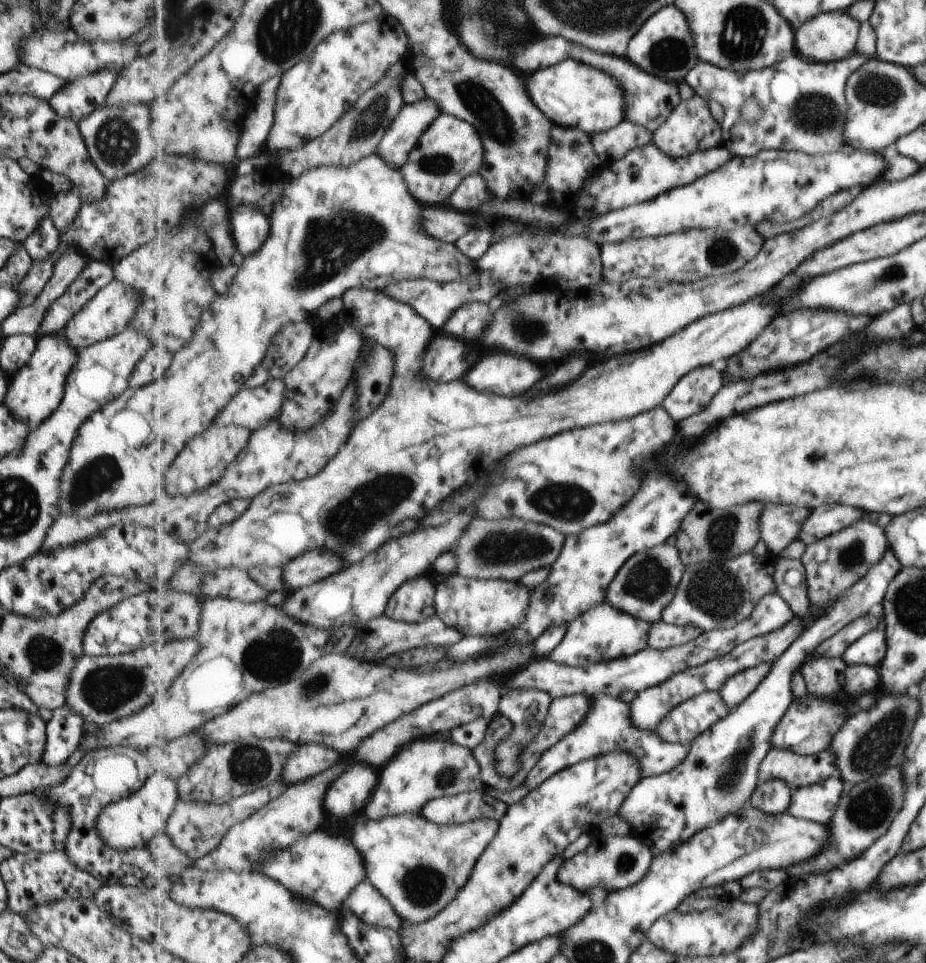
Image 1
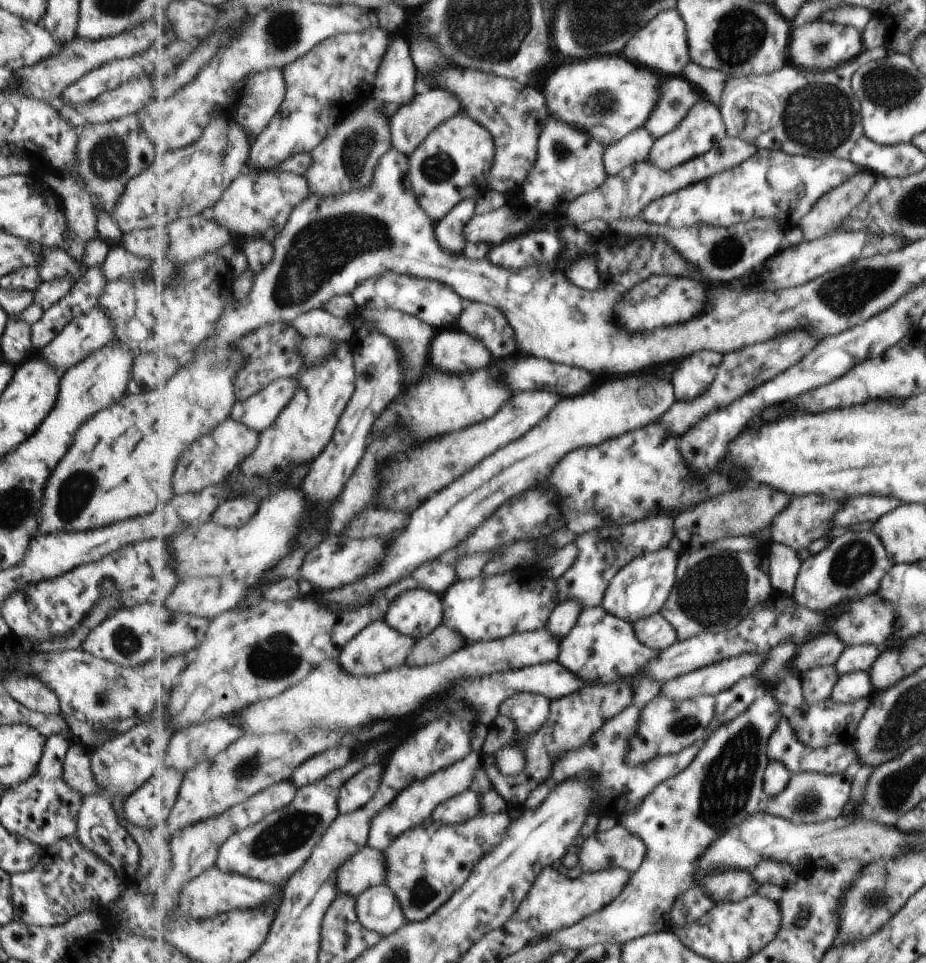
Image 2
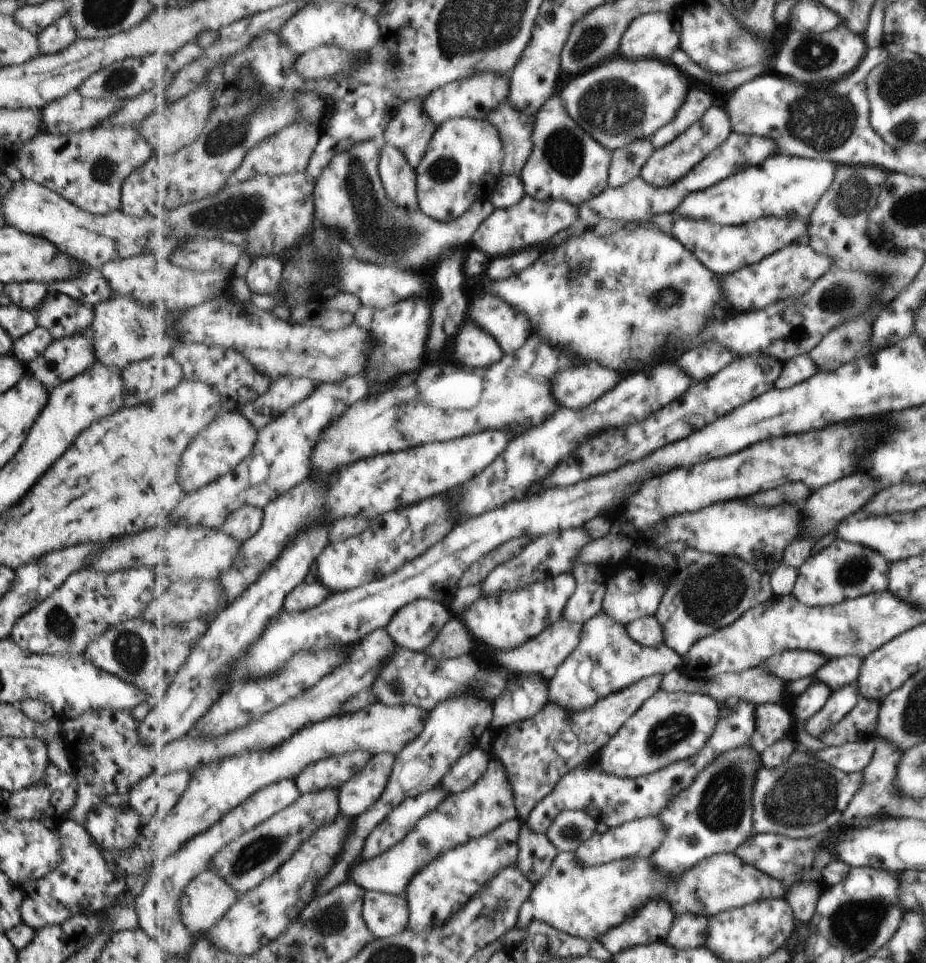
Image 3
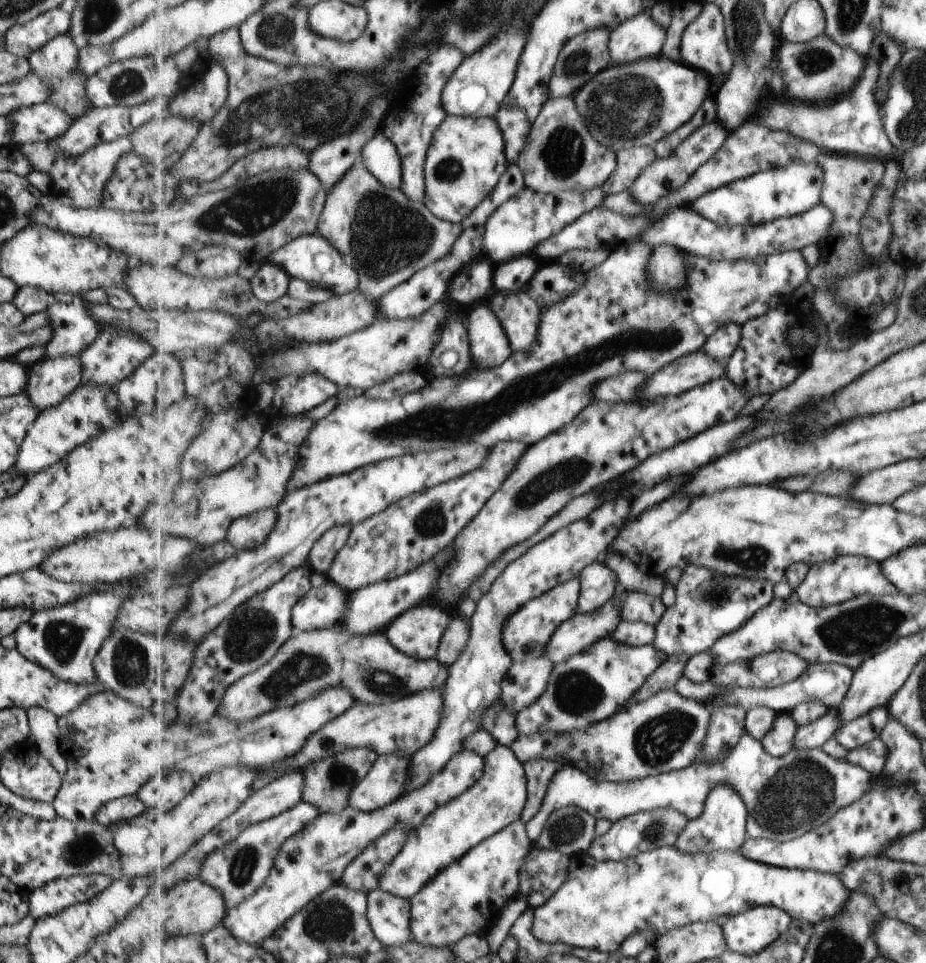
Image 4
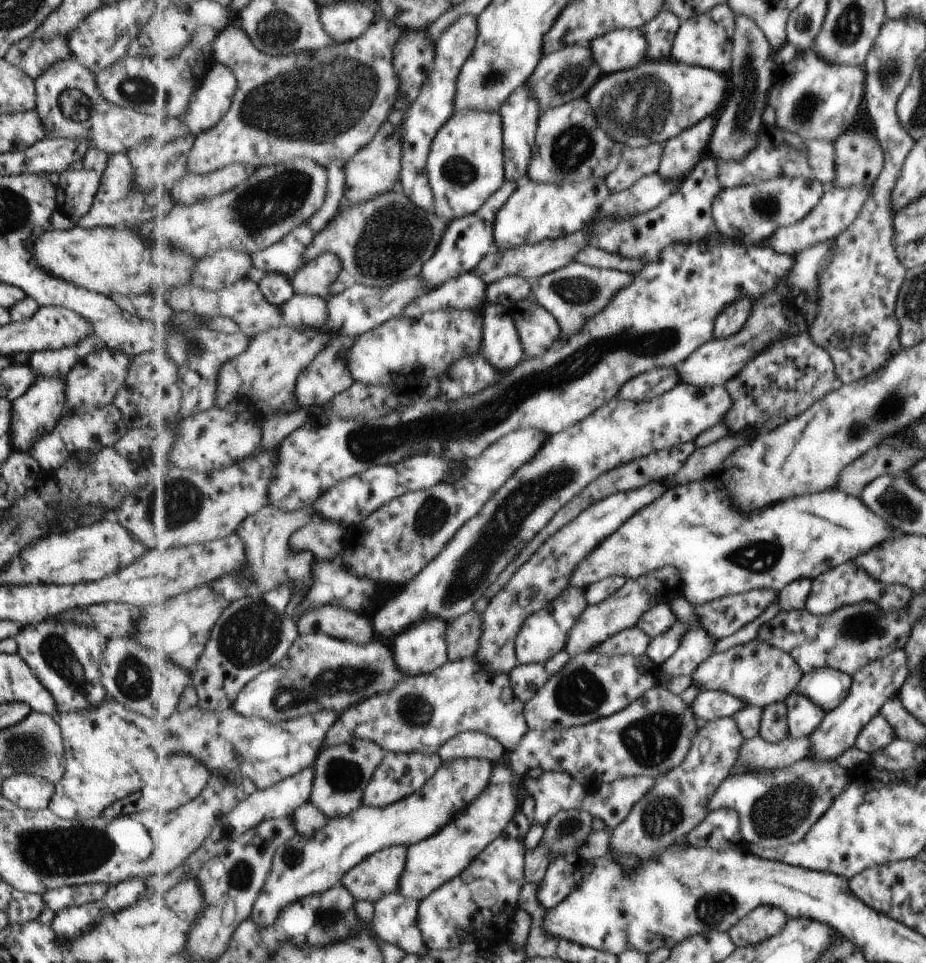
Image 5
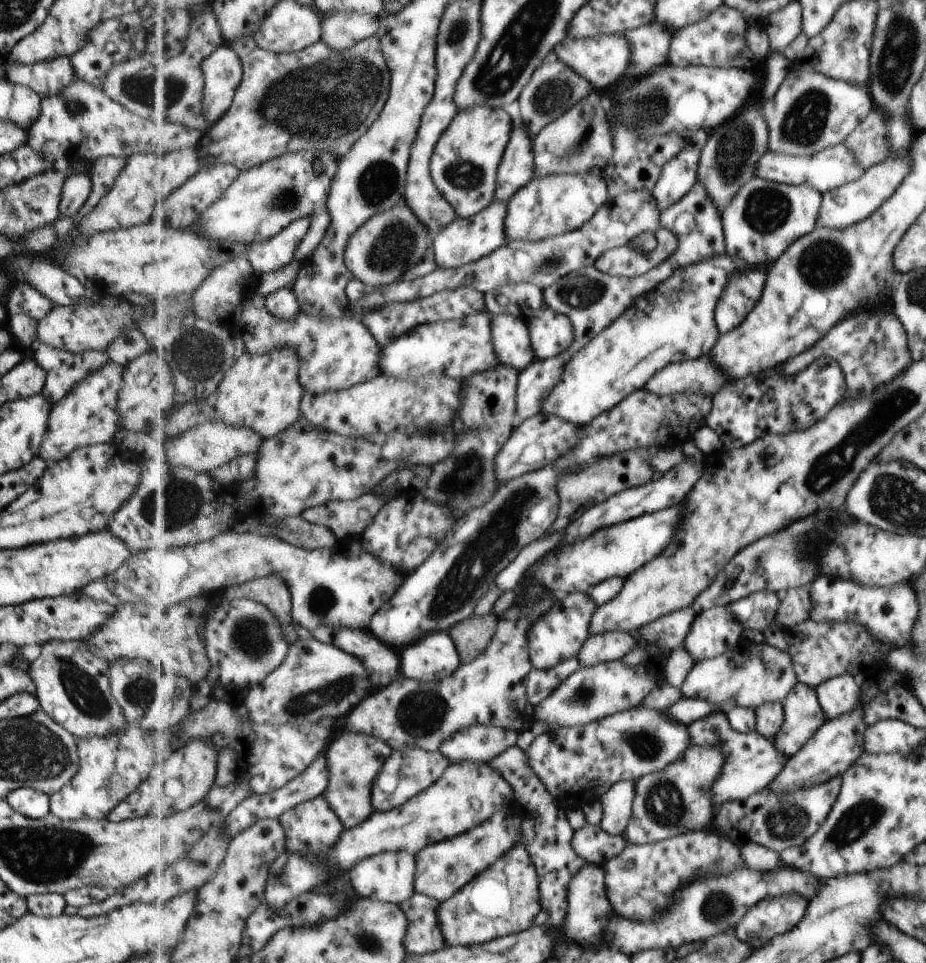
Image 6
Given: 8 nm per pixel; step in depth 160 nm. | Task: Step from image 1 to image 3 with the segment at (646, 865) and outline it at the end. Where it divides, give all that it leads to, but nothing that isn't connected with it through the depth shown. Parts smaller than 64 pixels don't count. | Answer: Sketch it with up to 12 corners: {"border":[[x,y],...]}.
{"border":[[661,817],[593,835],[576,854],[587,866],[649,858],[668,828]]}

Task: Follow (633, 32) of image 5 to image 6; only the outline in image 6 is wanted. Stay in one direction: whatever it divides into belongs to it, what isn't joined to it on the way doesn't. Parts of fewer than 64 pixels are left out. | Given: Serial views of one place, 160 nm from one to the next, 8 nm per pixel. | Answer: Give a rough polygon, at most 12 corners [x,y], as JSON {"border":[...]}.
{"border":[[620,34],[569,35],[555,54],[595,90],[611,90],[633,62]]}

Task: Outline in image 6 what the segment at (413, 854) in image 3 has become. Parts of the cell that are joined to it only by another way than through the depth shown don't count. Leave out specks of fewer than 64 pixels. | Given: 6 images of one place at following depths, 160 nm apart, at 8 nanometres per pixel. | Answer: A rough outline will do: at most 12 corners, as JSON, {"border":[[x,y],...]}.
{"border":[[503,810],[416,854],[416,892],[449,900],[517,846]]}

